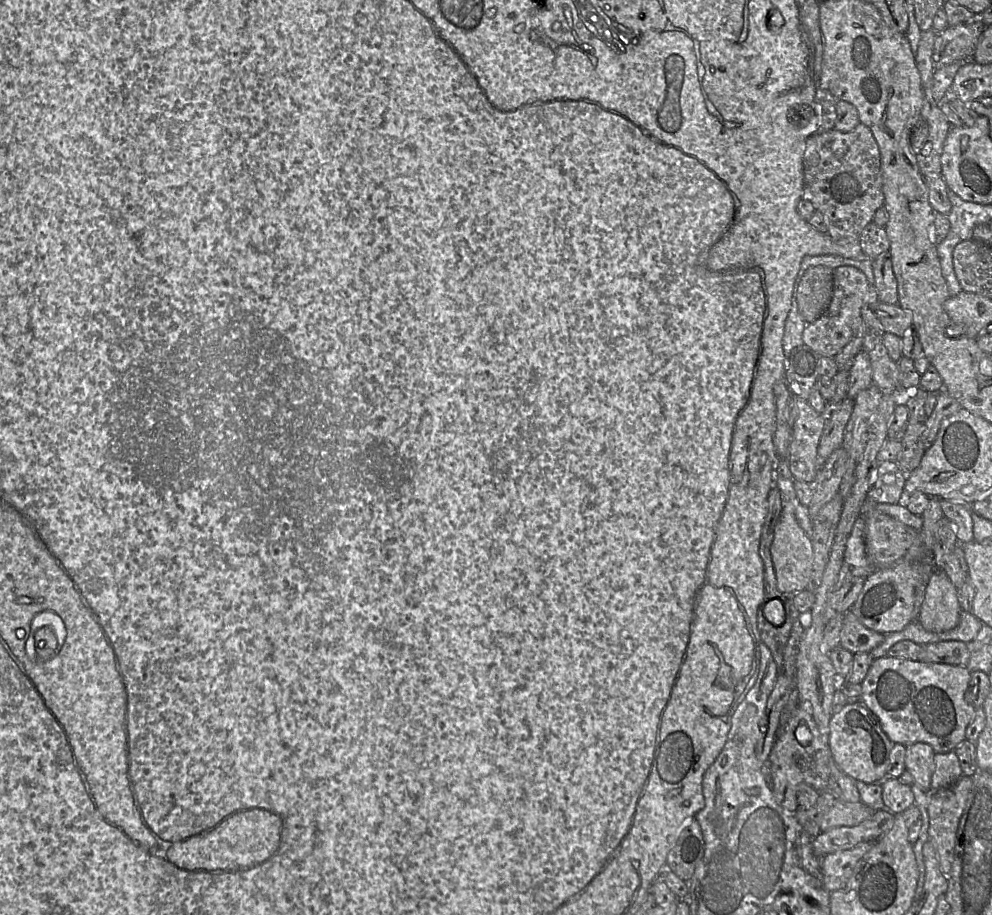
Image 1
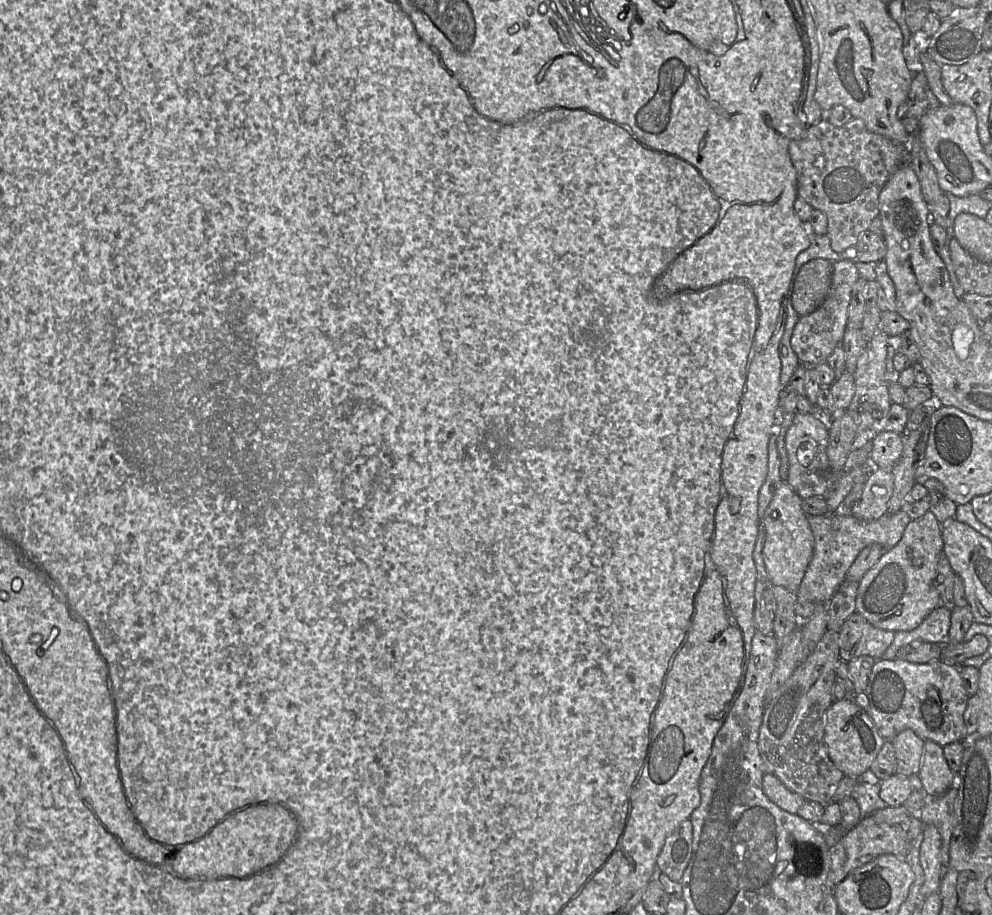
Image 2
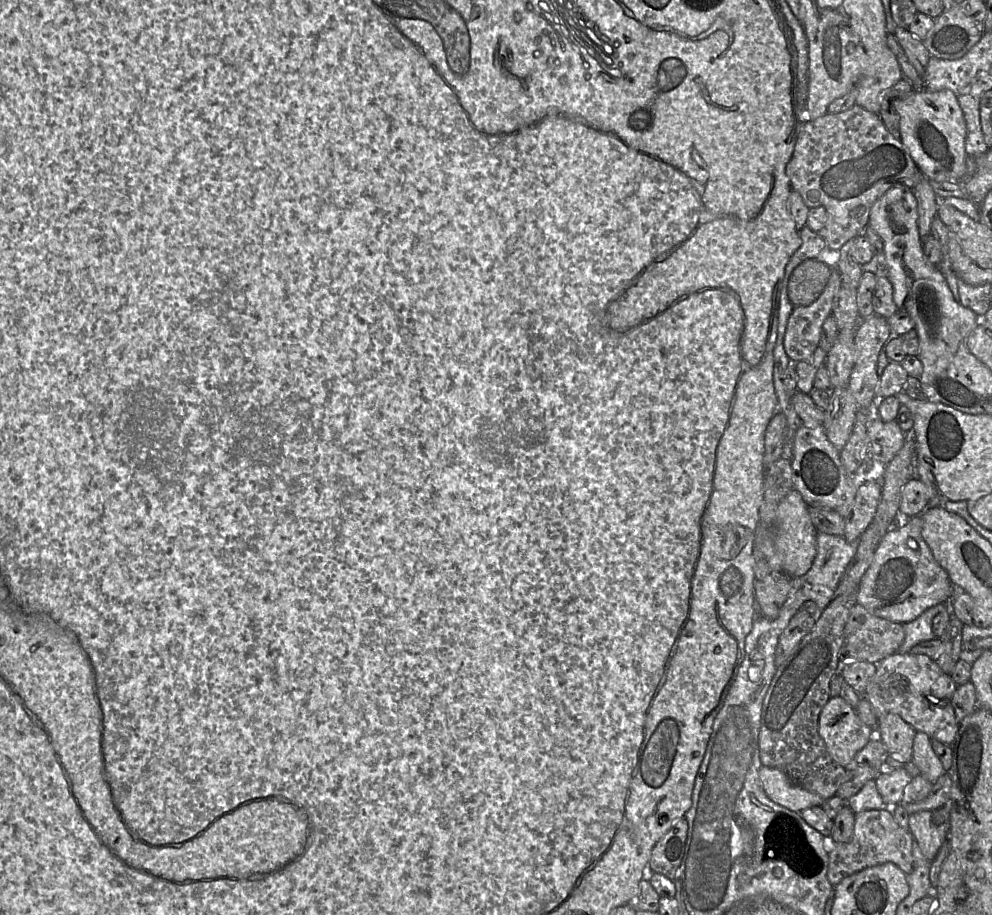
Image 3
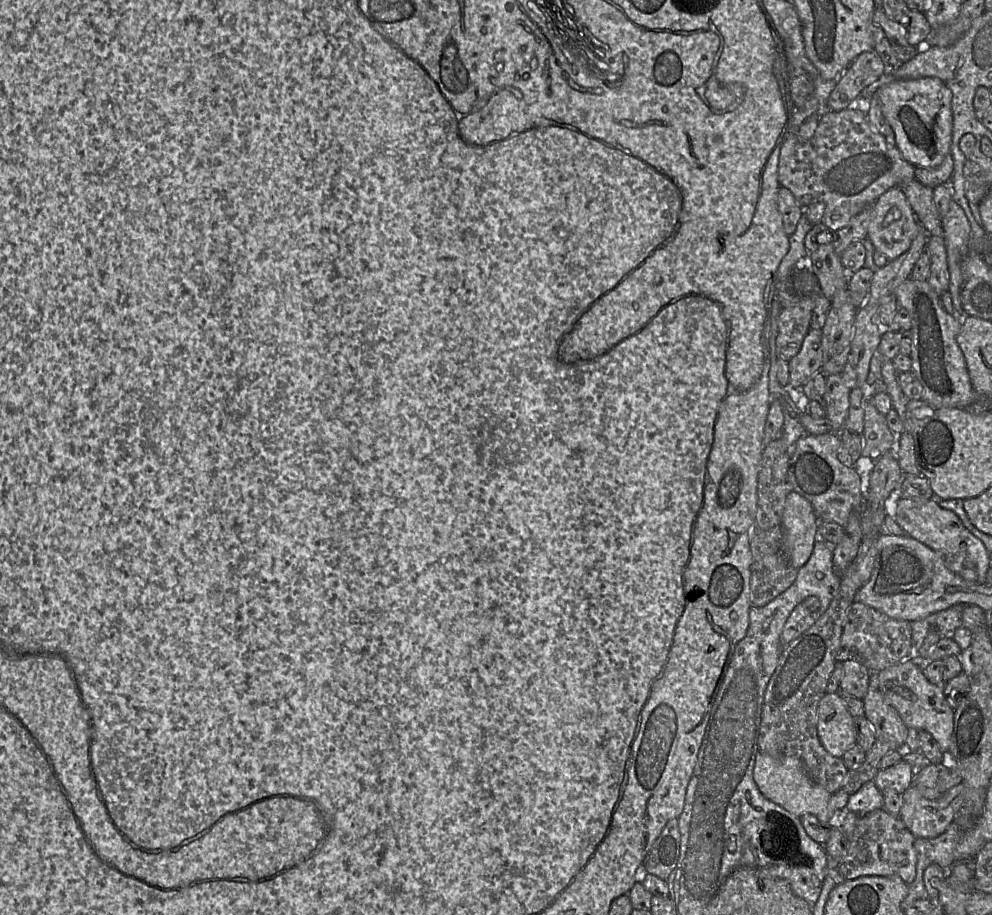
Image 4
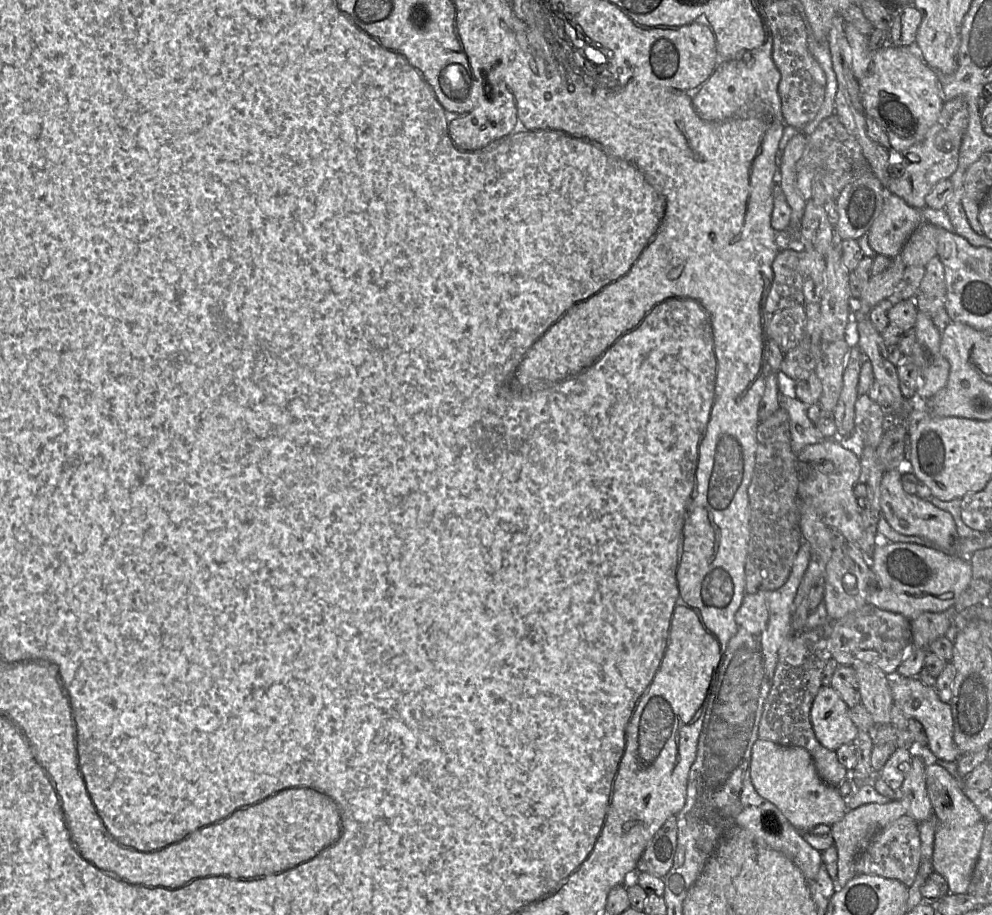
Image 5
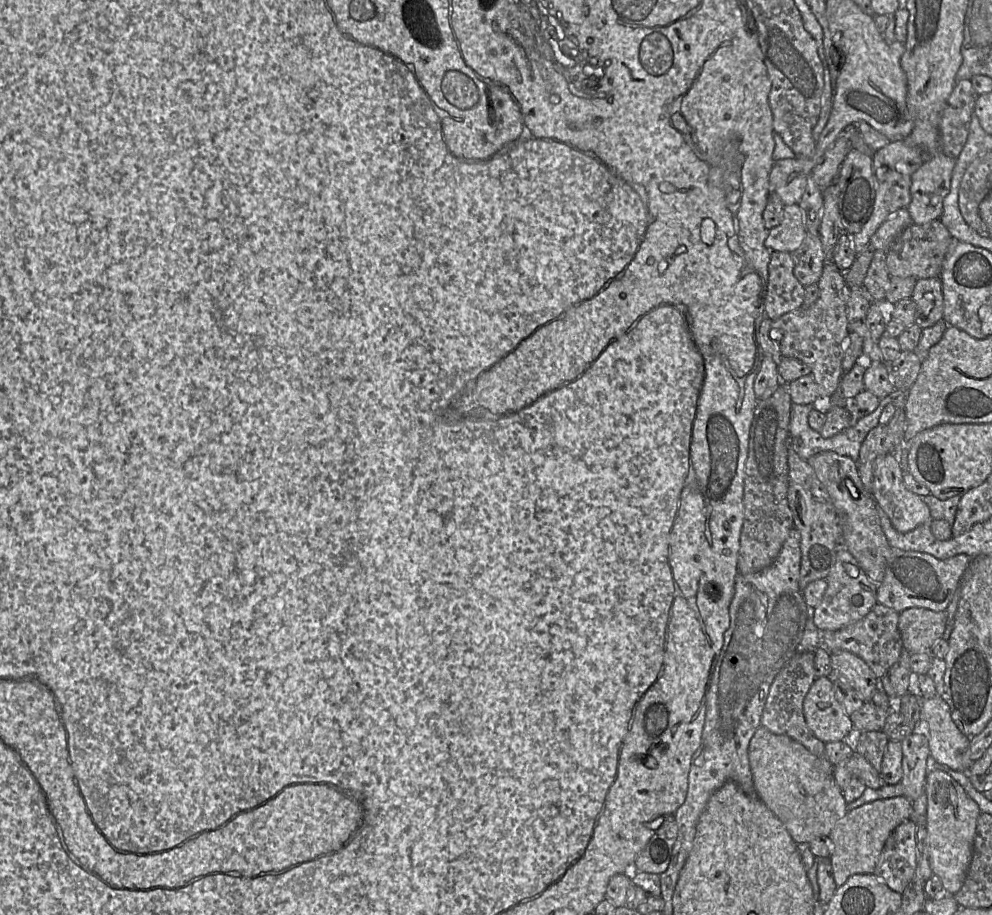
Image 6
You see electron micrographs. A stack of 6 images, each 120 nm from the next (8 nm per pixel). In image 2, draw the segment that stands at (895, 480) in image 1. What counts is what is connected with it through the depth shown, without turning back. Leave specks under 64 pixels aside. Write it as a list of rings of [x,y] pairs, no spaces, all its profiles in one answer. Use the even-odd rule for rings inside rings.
[[[877,469],[868,476],[861,497],[852,505],[850,514],[865,522],[878,519],[888,512],[893,489],[891,469]]]

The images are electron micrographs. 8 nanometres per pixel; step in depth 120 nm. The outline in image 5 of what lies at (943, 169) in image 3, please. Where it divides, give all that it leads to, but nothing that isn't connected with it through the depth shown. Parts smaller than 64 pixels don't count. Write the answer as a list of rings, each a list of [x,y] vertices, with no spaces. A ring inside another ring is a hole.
[[[846,21],[843,29],[851,46],[853,73],[859,84],[865,115],[871,116],[886,132],[895,151],[906,151],[924,139],[943,107],[943,90],[937,72],[921,59],[916,43],[909,47],[888,44],[871,51],[869,37]]]

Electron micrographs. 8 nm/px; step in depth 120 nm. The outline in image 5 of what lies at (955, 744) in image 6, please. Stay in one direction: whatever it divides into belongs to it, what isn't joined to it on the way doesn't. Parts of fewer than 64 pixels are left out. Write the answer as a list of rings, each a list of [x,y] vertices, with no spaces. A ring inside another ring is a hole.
[[[889,676],[893,705],[897,706],[907,718],[918,720],[927,735],[927,746],[937,759],[956,762],[960,752],[953,740],[953,718],[949,703],[941,701],[937,690],[925,686],[918,677]]]

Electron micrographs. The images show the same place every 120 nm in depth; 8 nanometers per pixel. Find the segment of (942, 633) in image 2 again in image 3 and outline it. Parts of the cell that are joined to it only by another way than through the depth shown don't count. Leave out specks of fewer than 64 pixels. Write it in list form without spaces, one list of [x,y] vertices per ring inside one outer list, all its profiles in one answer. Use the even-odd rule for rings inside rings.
[[[948,601],[937,604],[928,608],[915,620],[902,624],[905,637],[897,653],[909,653],[920,642],[936,638],[932,630],[932,620],[935,615],[946,610],[947,607],[951,608],[951,603]]]

